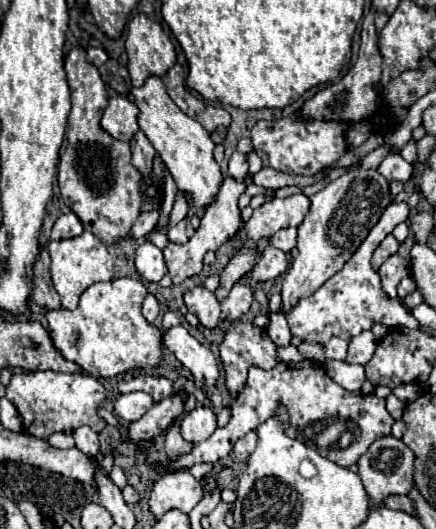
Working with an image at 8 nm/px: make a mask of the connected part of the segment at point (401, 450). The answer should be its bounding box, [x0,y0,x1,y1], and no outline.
[358,435,414,507]

